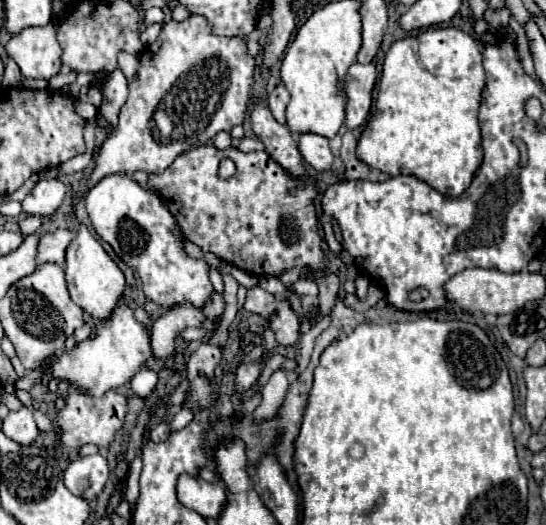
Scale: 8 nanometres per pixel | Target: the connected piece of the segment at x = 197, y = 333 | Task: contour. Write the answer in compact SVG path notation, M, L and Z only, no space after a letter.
M206 319L203 322L202 326L187 328L184 331L182 331L179 334L179 336L188 342L191 342L203 338L208 333L212 332L212 330L213 330L212 321Z

